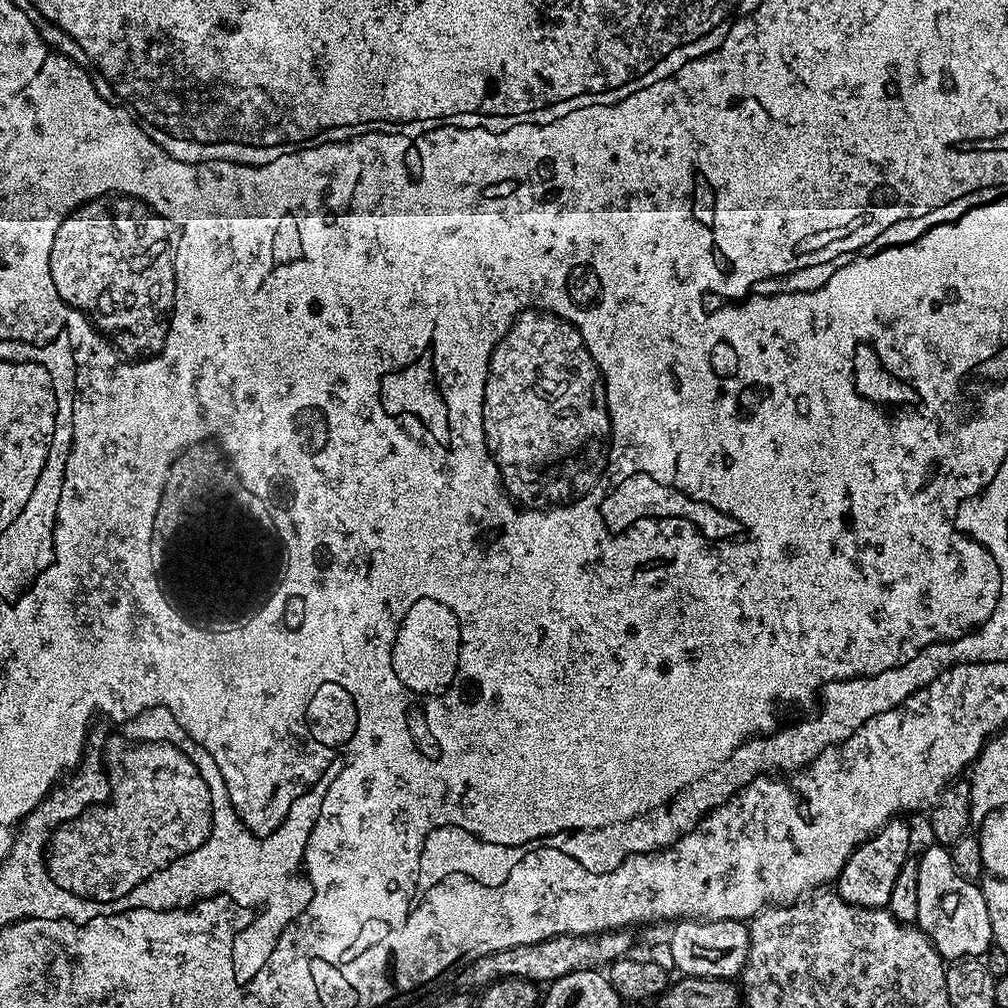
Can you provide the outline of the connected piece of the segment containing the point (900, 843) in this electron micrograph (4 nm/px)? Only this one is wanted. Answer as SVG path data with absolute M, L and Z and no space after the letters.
M907 819L887 820L868 840L858 845L854 854L850 854L834 881L834 891L846 902L867 908L888 907L890 890L894 890L894 878L898 878L898 870L902 870L910 858L911 852L908 851L912 848L912 828L904 820Z

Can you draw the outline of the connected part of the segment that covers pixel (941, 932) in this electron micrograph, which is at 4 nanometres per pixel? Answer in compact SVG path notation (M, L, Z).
M935 842L929 843L929 848L921 856L918 856L918 914L915 927L930 938L930 942L943 956L945 961L961 960L967 956L983 957L988 949L993 947L992 923L990 922L990 910L986 910L986 898L980 891L979 883L962 878L952 861L952 853L945 845Z

